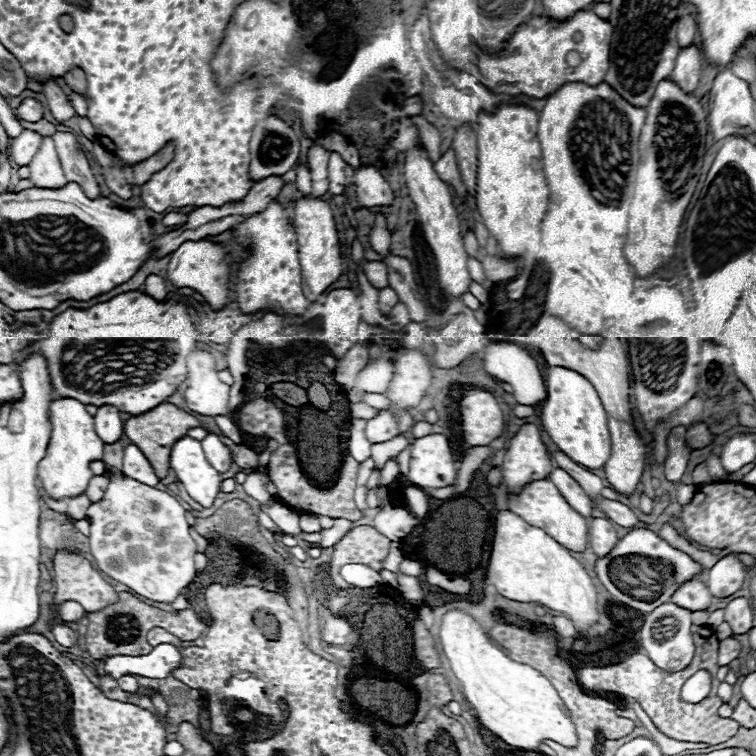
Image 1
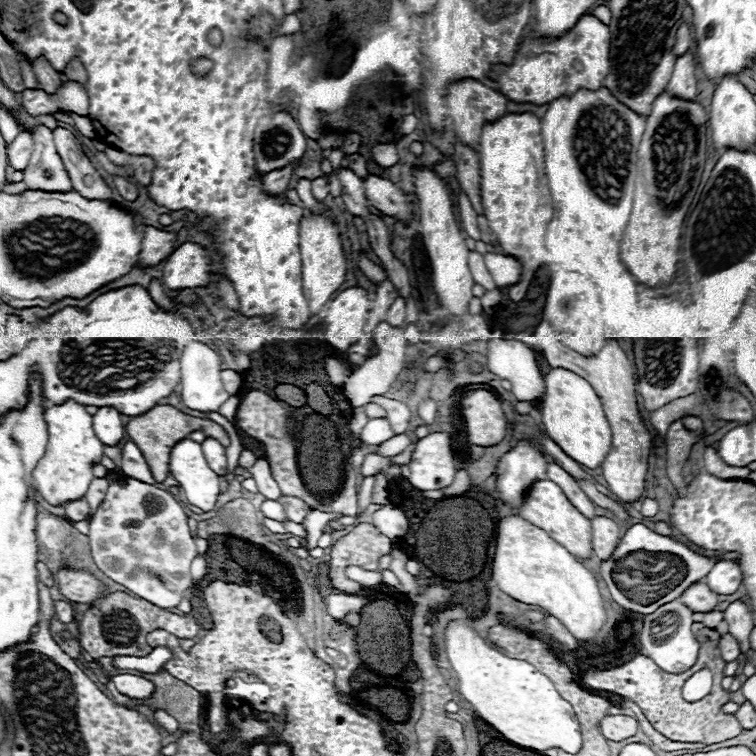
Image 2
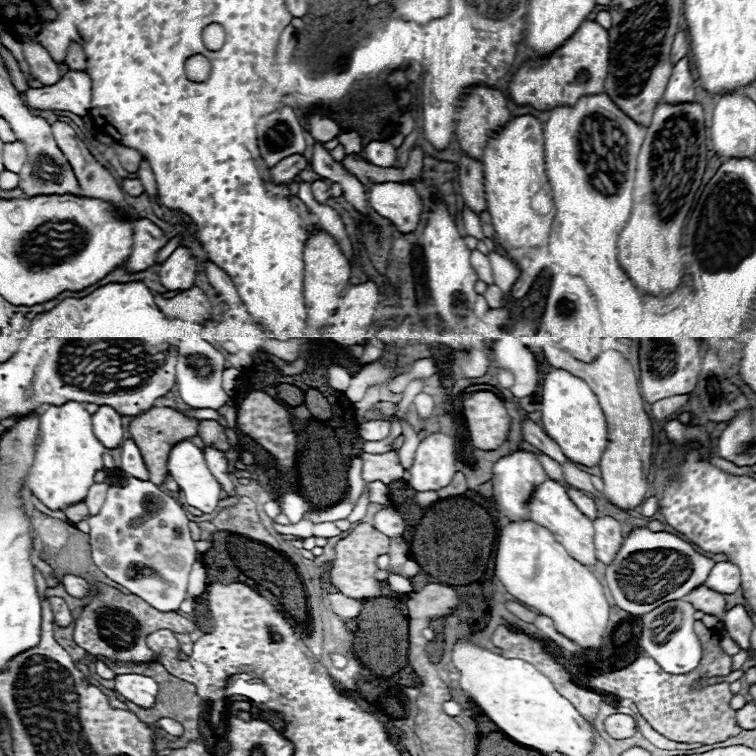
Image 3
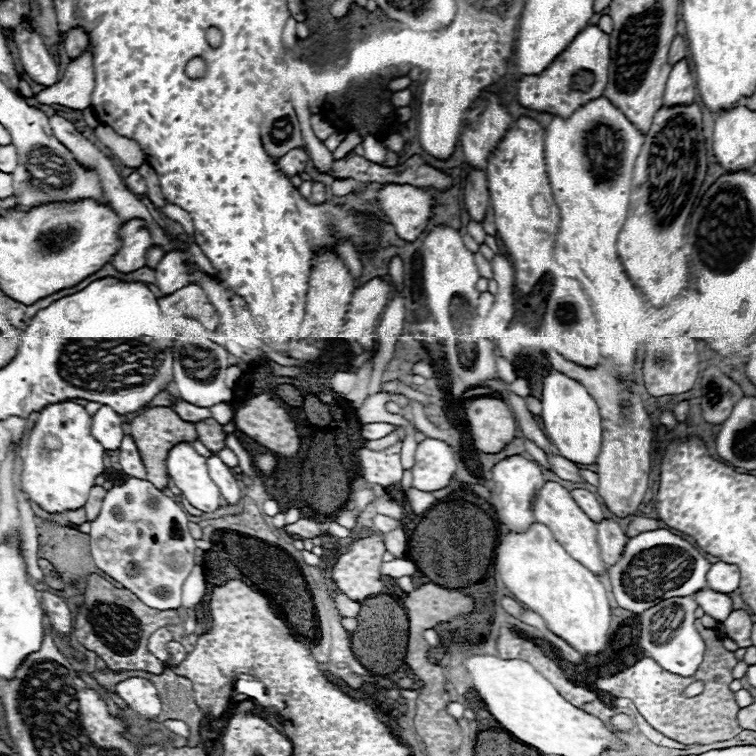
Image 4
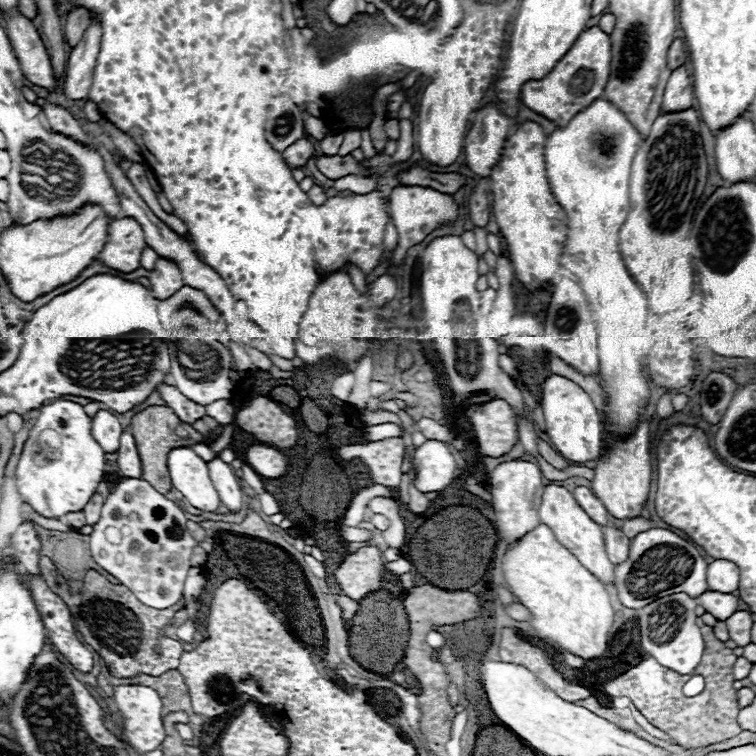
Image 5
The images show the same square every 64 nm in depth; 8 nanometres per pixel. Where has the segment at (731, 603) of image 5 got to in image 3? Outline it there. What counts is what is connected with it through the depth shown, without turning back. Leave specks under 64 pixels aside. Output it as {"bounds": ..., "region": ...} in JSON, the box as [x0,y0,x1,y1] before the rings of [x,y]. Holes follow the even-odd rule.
{"bounds":[684,586,726,618],"region":[[[698,586],[698,590],[692,590],[684,600],[692,602],[694,608],[702,610],[704,614],[714,614],[718,618],[724,618],[724,614],[726,614],[724,594],[718,594],[706,586]]]}

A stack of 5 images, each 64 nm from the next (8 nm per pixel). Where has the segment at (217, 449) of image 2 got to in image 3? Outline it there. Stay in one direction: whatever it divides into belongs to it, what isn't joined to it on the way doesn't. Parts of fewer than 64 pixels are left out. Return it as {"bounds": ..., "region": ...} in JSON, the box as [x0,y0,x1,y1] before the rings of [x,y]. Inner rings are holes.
{"bounds":[204,448,236,496],"region":[[[204,448],[204,456],[206,456],[206,462],[208,462],[210,472],[214,474],[214,478],[222,486],[222,490],[228,496],[234,496],[236,494],[236,488],[234,488],[234,482],[230,478],[230,472],[228,472],[228,464],[226,464],[224,452],[220,452],[216,448]]]}

